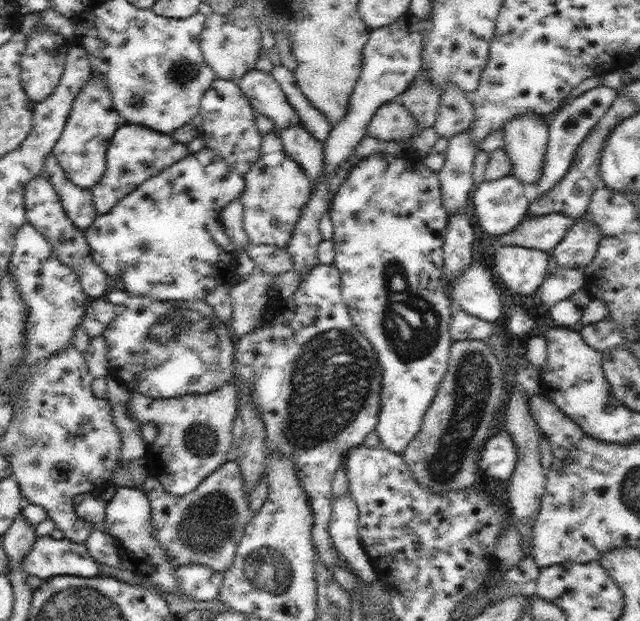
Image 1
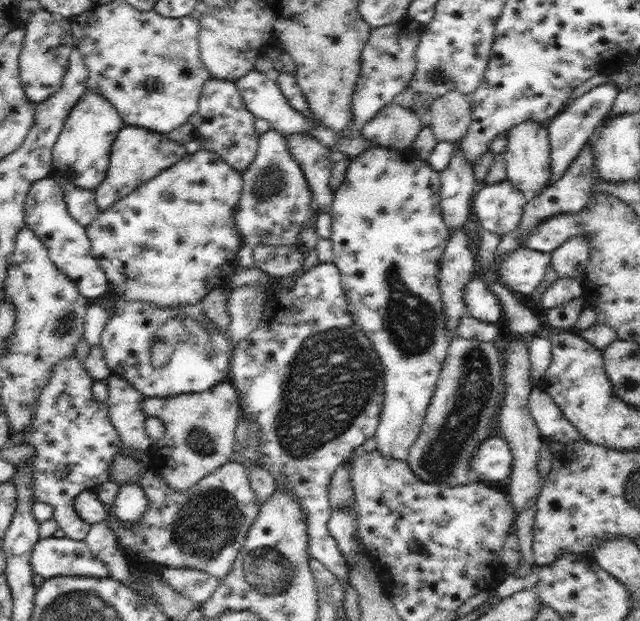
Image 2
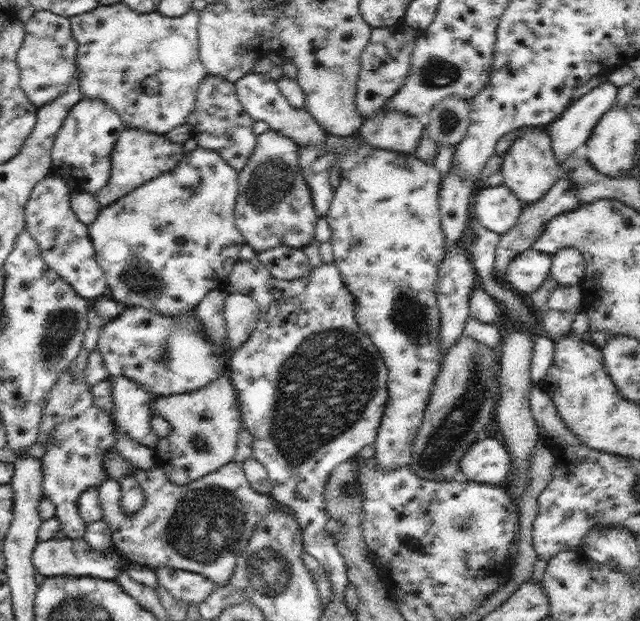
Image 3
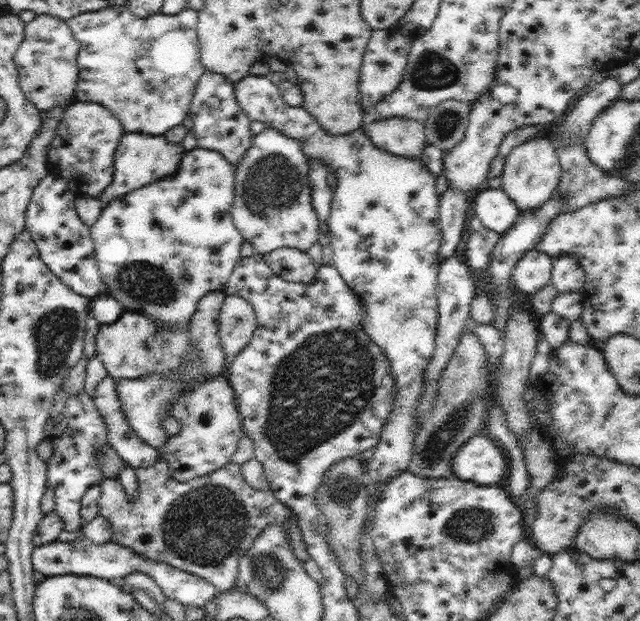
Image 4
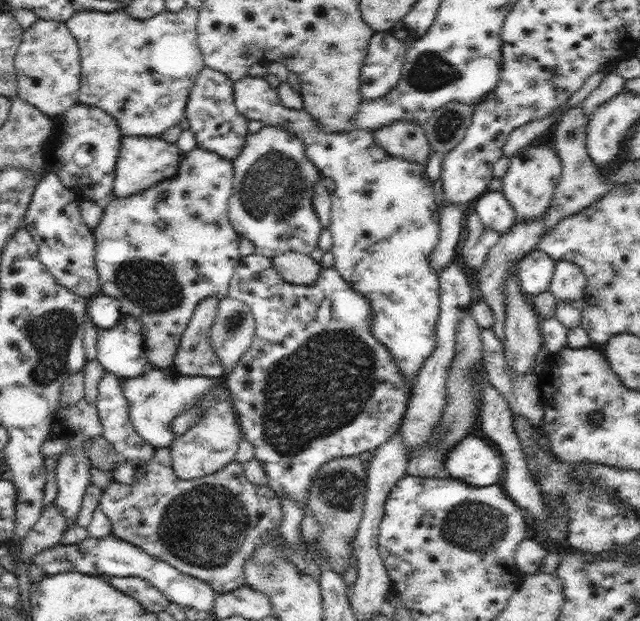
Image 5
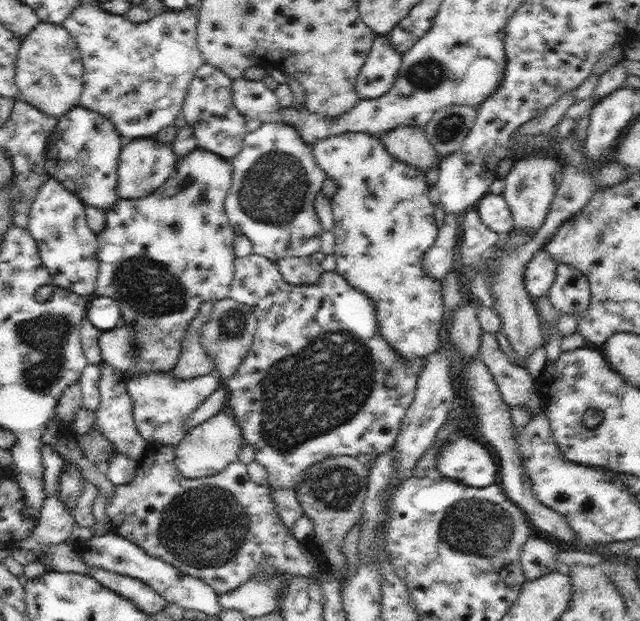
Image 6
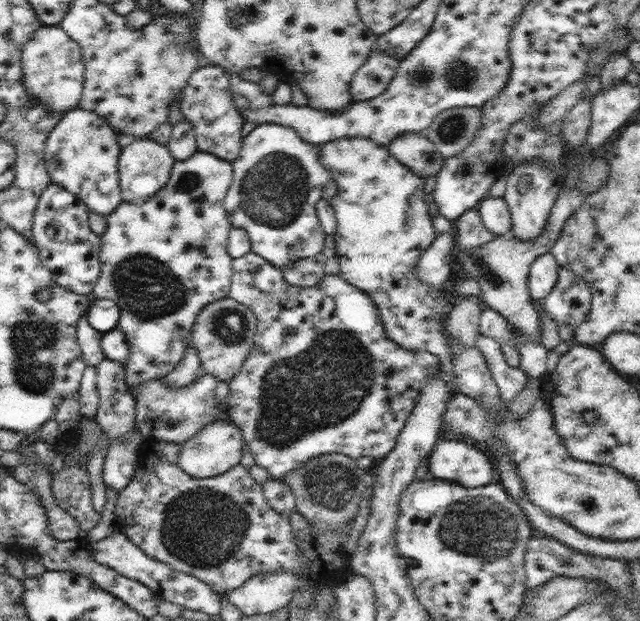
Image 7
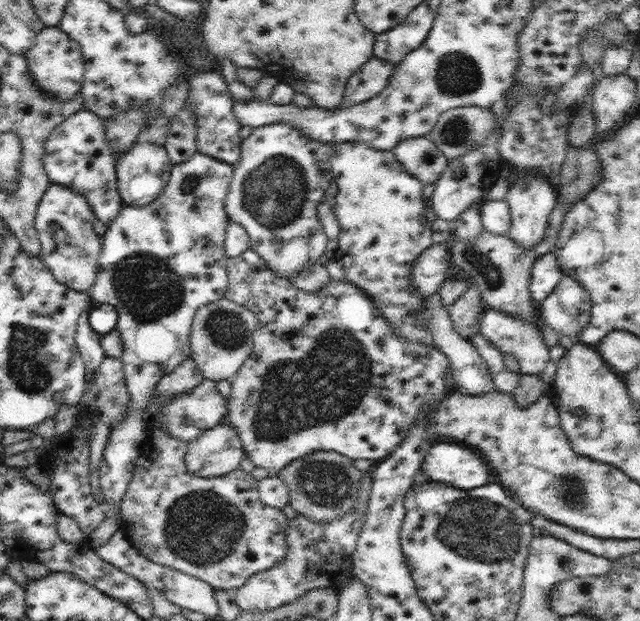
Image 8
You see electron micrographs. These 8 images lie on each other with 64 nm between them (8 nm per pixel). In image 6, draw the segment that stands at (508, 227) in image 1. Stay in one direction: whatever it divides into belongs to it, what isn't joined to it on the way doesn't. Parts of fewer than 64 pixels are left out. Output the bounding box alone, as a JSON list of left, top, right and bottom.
[477,193,513,237]

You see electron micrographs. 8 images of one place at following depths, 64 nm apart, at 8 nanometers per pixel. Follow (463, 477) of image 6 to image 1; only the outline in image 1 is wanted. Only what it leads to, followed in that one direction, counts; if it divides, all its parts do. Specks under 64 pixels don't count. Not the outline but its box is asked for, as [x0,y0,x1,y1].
[478,430,518,480]

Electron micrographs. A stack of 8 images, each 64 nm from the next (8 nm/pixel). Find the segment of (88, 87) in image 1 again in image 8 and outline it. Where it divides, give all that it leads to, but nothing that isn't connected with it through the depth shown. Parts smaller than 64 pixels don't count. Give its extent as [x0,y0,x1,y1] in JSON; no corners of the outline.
[43,108,124,224]

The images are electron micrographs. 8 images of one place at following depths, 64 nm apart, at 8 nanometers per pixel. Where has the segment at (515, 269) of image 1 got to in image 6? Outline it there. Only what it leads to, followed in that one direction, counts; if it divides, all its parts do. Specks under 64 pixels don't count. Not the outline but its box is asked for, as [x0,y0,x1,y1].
[524,249,557,298]

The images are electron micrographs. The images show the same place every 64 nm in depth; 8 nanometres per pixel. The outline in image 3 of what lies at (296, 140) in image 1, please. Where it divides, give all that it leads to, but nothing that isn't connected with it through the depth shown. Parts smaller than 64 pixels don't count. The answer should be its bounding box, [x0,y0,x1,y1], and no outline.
[300,146,334,217]

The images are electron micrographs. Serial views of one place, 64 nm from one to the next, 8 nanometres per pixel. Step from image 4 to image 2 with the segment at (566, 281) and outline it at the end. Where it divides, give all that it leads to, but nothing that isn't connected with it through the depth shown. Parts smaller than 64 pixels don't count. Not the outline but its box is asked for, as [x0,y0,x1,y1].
[551,235,590,277]

